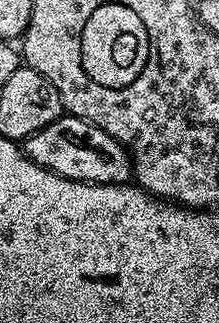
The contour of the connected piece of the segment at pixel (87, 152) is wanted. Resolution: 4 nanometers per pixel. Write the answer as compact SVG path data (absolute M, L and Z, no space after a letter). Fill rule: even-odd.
M63 115L56 123L48 123L48 127L26 138L24 152L40 167L64 179L93 185L125 185L132 177L132 158L126 148L82 117Z

